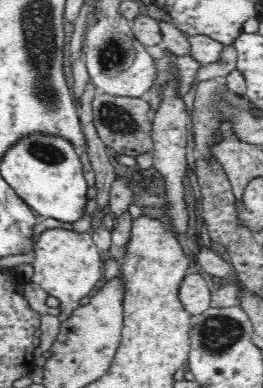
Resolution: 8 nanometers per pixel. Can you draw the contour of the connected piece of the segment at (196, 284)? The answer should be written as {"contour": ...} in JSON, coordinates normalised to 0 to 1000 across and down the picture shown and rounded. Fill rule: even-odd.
{"contour":[[[764,704],[707,709],[681,735],[681,771],[696,791],[738,817],[798,791],[802,750]]]}

